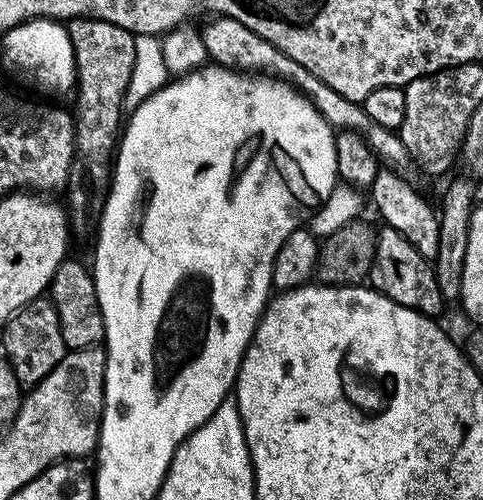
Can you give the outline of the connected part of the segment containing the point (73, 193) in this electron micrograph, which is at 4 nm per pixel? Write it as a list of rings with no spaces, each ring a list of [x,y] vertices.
[[[74,19],[67,24],[67,29],[76,58],[76,156],[68,174],[66,210],[71,234],[91,236],[97,230],[104,200],[108,198],[110,170],[122,131],[124,94],[130,85],[130,73],[134,73],[136,36],[101,19]]]

